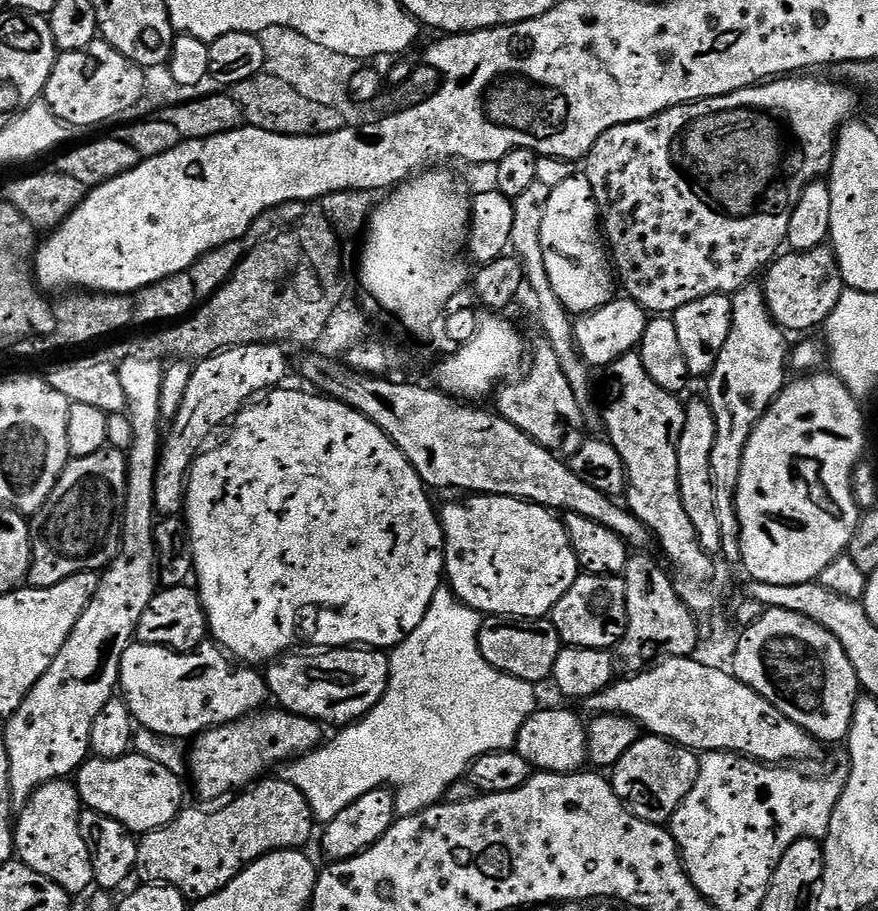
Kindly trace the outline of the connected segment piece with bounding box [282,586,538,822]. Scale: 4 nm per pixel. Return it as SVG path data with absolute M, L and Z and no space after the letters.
M440 587L418 630L391 649L388 688L380 701L361 720L341 727L332 741L321 743L319 748L291 761L283 769L283 779L302 790L317 821L338 818L350 802L362 798L362 794L370 790L385 786L395 791L397 813L413 816L415 812L423 812L425 808L441 803L447 787L463 777L482 754L515 749L522 726L537 711L537 689L524 680L498 671L482 658L478 646L481 619L481 613L464 604L451 587Z

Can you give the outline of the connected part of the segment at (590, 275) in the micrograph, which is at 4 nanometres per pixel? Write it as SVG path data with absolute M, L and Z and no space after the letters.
M574 174L566 178L562 189L564 213L560 216L560 252L549 247L545 251L546 270L550 274L550 286L562 302L562 306L573 314L593 312L606 306L617 291L614 268L602 239L600 213L596 207L594 190L590 190L588 177Z

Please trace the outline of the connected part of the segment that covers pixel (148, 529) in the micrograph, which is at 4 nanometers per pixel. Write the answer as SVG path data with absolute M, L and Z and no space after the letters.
M160 360L122 361L118 365L122 389L127 400L126 415L134 426L134 442L128 457L128 485L124 518L120 534L120 553L103 569L100 585L82 618L70 630L66 646L58 650L58 658L50 662L50 670L26 694L22 706L7 717L2 734L6 738L6 754L10 762L10 794L13 809L24 807L44 784L71 777L89 759L92 743L90 726L98 718L102 706L117 695L122 654L133 643L138 626L150 598L158 591L156 563L156 526L158 513L154 502L156 467L160 461L162 421L160 395L165 365Z

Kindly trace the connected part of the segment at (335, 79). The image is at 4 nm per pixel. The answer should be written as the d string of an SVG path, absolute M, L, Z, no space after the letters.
M270 26L258 35L263 48L263 73L288 82L298 94L313 102L332 106L343 103L351 78L362 67L360 60L337 54L289 27Z

